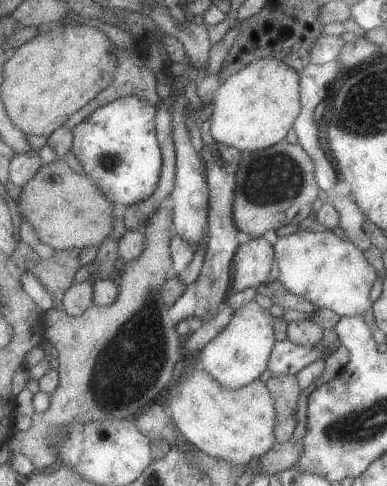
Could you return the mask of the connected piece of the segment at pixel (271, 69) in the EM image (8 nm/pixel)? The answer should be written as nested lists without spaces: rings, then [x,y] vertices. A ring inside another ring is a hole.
[[[261,58],[258,62],[245,65],[224,80],[214,94],[211,135],[224,145],[249,153],[285,140],[301,111],[301,78],[309,76],[318,84],[327,86],[342,68],[338,58],[326,64],[310,63],[299,71],[275,58]]]

